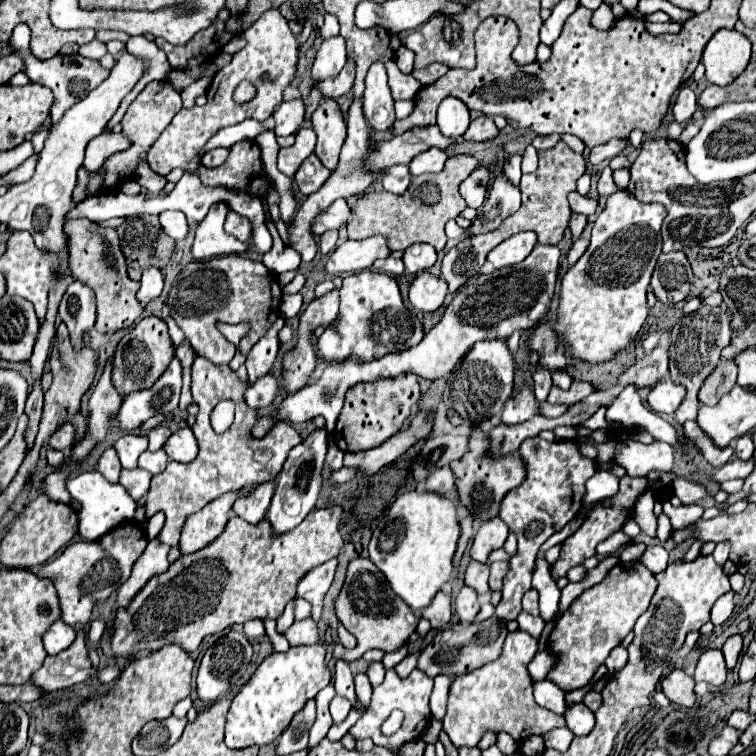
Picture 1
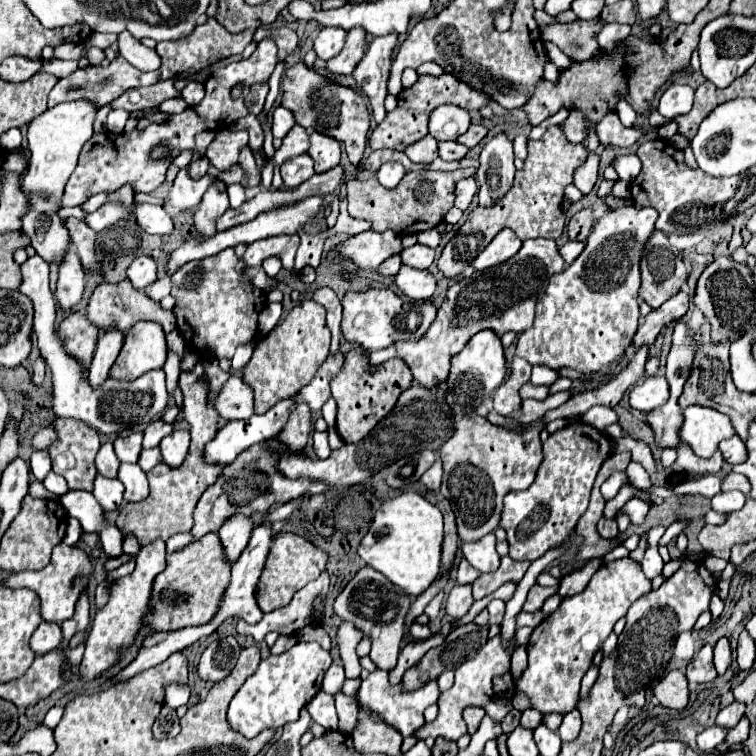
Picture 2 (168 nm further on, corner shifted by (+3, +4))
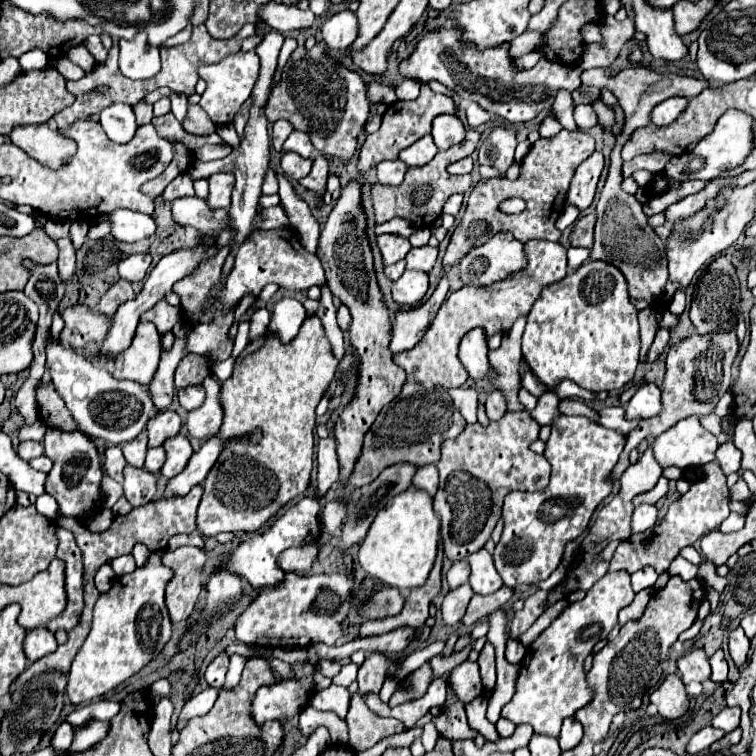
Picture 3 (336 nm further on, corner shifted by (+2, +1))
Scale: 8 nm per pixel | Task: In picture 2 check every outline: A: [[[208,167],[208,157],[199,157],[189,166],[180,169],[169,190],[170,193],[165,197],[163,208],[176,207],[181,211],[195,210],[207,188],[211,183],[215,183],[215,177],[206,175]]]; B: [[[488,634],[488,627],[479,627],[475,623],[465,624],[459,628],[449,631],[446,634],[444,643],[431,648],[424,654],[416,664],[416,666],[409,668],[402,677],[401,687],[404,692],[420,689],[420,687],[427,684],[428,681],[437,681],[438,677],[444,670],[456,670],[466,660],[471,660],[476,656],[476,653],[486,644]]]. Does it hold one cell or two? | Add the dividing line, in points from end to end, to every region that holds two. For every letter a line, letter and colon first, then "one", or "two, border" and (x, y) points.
A: two, border (188, 166), (187, 172), (194, 179), (205, 175)
B: one

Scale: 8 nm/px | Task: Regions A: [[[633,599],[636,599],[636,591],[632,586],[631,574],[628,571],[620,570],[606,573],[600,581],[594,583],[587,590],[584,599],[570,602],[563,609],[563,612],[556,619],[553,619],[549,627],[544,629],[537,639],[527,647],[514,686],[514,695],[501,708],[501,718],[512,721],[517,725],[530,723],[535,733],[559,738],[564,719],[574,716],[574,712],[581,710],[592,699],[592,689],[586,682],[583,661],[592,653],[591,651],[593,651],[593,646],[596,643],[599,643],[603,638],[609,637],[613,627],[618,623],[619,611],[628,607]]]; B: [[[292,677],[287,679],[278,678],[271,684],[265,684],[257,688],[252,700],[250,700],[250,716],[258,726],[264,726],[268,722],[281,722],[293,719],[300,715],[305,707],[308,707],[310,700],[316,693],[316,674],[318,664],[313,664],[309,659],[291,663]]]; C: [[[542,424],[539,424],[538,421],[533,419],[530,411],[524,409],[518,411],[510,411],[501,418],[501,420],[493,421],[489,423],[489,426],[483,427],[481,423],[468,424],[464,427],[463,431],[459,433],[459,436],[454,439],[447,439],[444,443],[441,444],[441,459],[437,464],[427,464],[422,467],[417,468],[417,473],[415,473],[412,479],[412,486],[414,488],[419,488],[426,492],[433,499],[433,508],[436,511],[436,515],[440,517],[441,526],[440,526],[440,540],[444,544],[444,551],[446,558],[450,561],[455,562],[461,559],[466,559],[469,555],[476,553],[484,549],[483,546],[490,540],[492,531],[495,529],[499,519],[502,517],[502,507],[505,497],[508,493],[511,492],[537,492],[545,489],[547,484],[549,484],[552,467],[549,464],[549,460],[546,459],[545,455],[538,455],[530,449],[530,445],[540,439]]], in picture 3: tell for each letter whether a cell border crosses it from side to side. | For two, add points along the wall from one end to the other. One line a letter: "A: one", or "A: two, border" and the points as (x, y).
A: one
B: one
C: two, border (437, 464), (439, 482), (432, 498)

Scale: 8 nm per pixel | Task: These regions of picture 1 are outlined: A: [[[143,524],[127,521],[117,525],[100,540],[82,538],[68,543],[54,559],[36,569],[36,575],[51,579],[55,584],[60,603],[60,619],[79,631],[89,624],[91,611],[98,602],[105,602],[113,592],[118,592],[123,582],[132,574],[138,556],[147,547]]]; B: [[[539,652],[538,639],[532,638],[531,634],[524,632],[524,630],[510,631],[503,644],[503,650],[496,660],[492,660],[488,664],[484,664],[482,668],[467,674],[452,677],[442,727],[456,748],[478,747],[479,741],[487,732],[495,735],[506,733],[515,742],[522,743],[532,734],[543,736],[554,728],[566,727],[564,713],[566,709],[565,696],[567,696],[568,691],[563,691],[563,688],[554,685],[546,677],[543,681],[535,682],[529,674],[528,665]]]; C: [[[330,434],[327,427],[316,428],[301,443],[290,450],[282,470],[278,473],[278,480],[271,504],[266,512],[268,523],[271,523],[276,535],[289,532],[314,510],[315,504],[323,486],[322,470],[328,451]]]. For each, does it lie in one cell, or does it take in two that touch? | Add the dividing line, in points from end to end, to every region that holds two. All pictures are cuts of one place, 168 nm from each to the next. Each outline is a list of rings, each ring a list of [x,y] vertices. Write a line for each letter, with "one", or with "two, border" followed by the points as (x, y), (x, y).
A: one
B: two, border (535, 682), (532, 691), (534, 699), (543, 707), (563, 714)
C: one

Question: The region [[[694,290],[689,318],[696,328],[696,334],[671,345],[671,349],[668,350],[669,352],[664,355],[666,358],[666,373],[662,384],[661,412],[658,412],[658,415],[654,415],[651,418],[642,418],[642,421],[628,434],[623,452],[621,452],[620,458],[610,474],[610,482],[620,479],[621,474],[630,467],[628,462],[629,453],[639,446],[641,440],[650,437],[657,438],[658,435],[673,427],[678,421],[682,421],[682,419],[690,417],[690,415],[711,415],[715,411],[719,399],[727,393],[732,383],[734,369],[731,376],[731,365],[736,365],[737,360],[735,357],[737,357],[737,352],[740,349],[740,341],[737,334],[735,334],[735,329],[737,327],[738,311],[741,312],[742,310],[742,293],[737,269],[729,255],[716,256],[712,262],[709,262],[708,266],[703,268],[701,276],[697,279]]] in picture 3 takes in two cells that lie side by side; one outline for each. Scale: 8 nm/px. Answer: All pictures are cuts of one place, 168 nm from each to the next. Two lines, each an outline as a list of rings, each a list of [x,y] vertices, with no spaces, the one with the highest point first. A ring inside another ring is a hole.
[[[729,255],[716,256],[709,262],[697,279],[694,290],[689,318],[696,328],[696,334],[726,333],[736,329],[738,311],[742,310],[742,293],[737,269]]]
[[[734,331],[716,334],[693,334],[671,345],[666,353],[666,373],[662,386],[662,408],[658,415],[644,419],[628,434],[620,458],[610,474],[610,482],[620,479],[630,464],[629,453],[639,446],[644,438],[657,438],[658,435],[673,427],[690,415],[711,415],[717,407],[719,399],[725,395],[734,378],[734,369],[731,376],[731,365],[737,363],[735,357],[739,351],[740,341]]]

